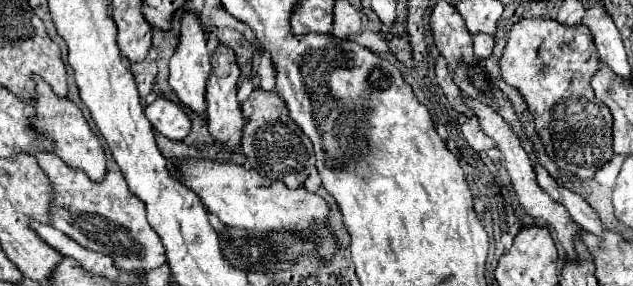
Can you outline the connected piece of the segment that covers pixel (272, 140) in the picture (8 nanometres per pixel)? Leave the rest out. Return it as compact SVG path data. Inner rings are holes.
M255 88L249 100L243 104L243 116L247 122L243 126L241 152L247 156L251 168L257 170L263 178L281 180L287 188L299 188L315 168L315 158L309 138L301 134L301 128L289 118L285 102L281 102L275 92Z

